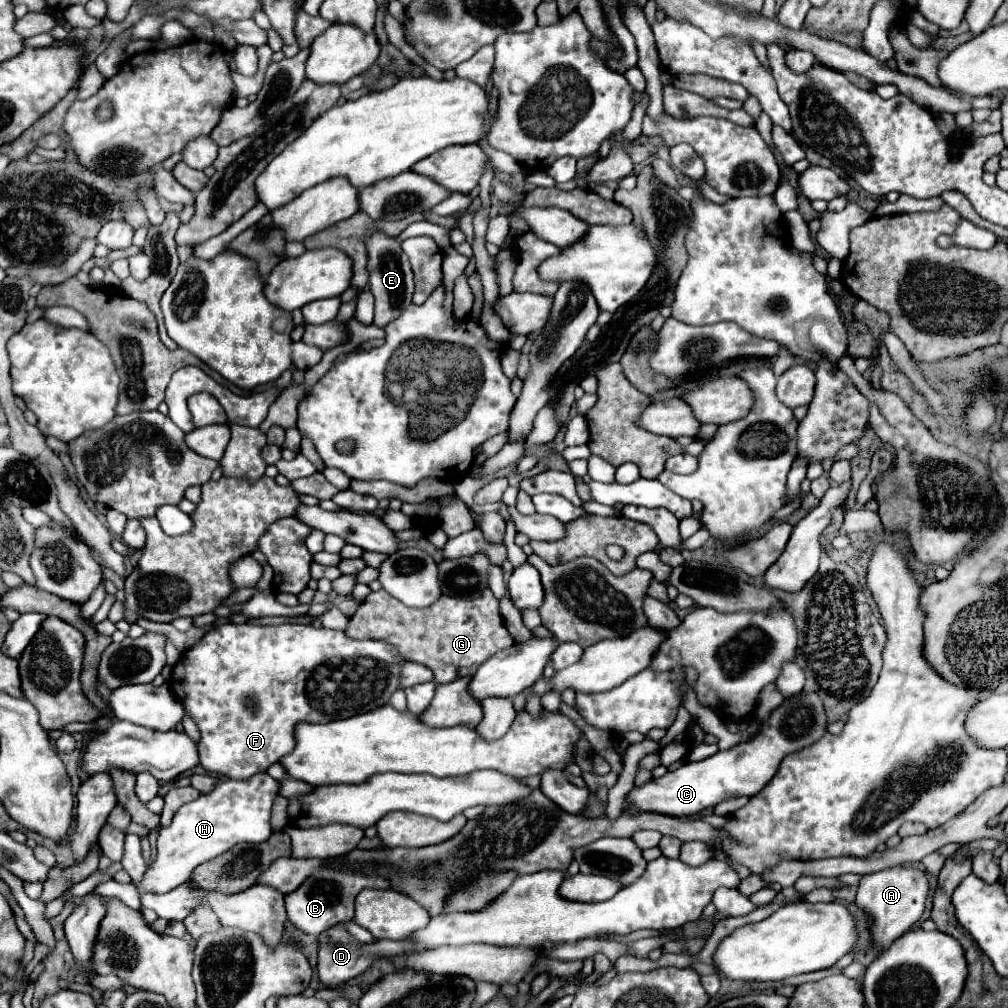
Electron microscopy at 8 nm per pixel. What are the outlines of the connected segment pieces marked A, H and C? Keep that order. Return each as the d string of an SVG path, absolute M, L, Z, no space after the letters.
M894 867L878 873L864 875L858 885L856 905L868 915L868 929L876 953L884 953L894 939L904 935L914 923L918 923L928 893L928 875L914 867Z
M258 773L246 781L222 779L210 793L182 805L172 823L160 829L158 855L146 869L144 877L134 883L138 893L168 893L170 889L190 881L190 873L198 865L226 853L234 845L268 841L272 835L268 819L276 795L278 781L268 773Z
M802 693L786 699L784 707L778 707L764 723L756 737L742 741L740 745L718 751L716 755L696 761L684 763L676 771L668 771L658 779L650 779L648 783L634 787L624 799L626 813L660 813L670 817L694 817L708 807L716 807L720 801L758 793L778 771L778 765L784 755L800 751L810 743L818 741L822 733L826 733L826 715L822 707L822 699L816 693Z

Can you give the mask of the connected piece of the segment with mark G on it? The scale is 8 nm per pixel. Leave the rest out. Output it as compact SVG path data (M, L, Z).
M486 589L486 593L482 593L478 599L442 595L426 609L410 609L390 593L376 591L370 593L350 617L346 635L352 639L384 639L392 643L408 661L430 667L434 671L436 683L452 683L456 679L470 677L486 659L506 647L512 647L512 637L490 589Z

